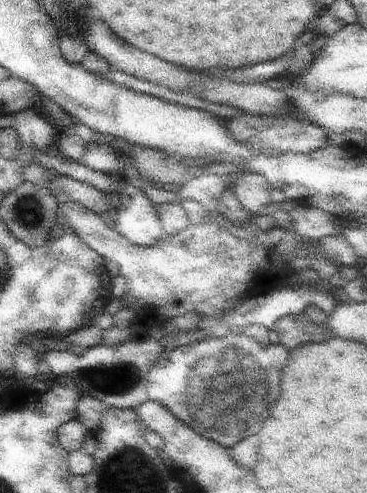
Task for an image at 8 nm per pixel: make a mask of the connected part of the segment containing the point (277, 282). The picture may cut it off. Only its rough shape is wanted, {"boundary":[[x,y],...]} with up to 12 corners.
{"boundary":[[81,202],[59,216],[128,281],[97,345],[189,312],[219,319],[288,284],[294,229],[248,240],[210,217],[151,247]]}

